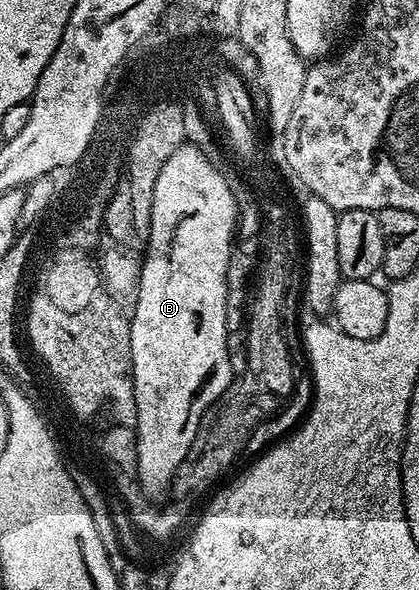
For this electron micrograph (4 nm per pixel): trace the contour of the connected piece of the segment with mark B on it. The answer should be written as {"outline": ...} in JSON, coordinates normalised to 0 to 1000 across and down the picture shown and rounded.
{"outline":[[[465,242],[425,246],[394,269],[394,283],[384,283],[384,297],[375,297],[375,310],[365,317],[365,358],[360,359],[360,390],[346,417],[346,431],[339,437],[334,459],[334,490],[329,505],[320,512],[317,529],[310,532],[315,571],[315,649],[320,653],[325,676],[325,720],[320,724],[325,741],[325,803],[332,822],[360,846],[372,846],[411,827],[411,815],[420,803],[430,800],[442,783],[458,773],[465,739],[475,734],[480,703],[489,703],[494,692],[511,683],[518,675],[551,653],[556,634],[551,631],[549,597],[542,593],[539,558],[539,507],[542,507],[542,461],[556,417],[566,408],[566,369],[570,366],[570,349],[561,344],[561,332],[551,322],[549,305],[513,288],[513,273],[492,268],[482,251]]]}

